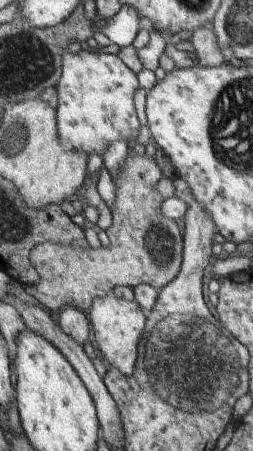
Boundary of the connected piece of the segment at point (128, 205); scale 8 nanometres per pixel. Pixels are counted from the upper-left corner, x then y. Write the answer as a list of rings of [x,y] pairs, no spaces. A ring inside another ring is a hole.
[[[130,151],[128,153],[128,158],[126,158],[124,164],[122,164],[118,178],[113,179],[112,182],[115,186],[116,198],[112,205],[112,214],[113,214],[113,225],[110,226],[108,230],[108,235],[110,239],[110,246],[98,246],[98,248],[86,248],[83,250],[81,247],[74,247],[71,245],[64,245],[63,243],[52,243],[52,242],[44,242],[34,246],[34,249],[30,252],[30,262],[32,262],[32,266],[34,266],[36,272],[38,272],[40,279],[37,284],[23,284],[23,288],[27,294],[34,297],[39,305],[45,309],[53,309],[53,308],[64,308],[66,306],[76,306],[79,310],[84,312],[89,311],[90,306],[92,306],[92,302],[96,296],[106,296],[111,291],[113,291],[118,285],[127,285],[132,288],[142,285],[143,283],[147,283],[149,286],[154,286],[156,290],[161,291],[167,283],[170,283],[178,274],[179,269],[181,268],[181,263],[183,260],[183,235],[182,230],[178,227],[178,224],[171,220],[170,218],[166,218],[164,214],[162,214],[162,210],[160,210],[160,206],[162,206],[164,199],[156,190],[156,184],[159,182],[160,178],[163,177],[162,170],[157,166],[155,160],[152,156],[148,156],[144,154],[139,156],[138,154]]]

